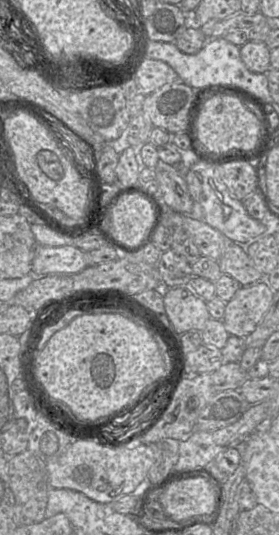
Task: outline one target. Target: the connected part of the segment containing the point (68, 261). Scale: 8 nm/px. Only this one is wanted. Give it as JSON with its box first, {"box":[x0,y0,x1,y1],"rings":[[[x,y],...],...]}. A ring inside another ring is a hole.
{"box":[31,244,87,277],"rings":[[[37,244],[31,273],[35,277],[52,274],[75,274],[87,266],[86,253],[74,245],[48,247]]]}

